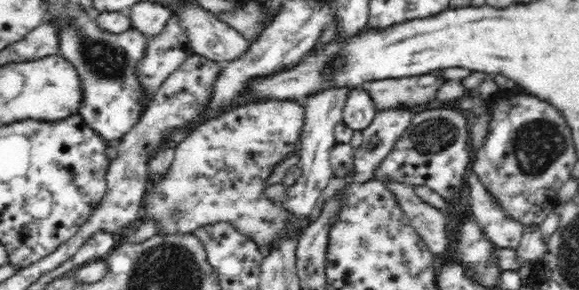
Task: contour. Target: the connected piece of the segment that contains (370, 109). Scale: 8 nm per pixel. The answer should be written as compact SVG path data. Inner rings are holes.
M351 89L347 93L342 122L354 131L362 131L375 119L375 108L375 102L366 89Z

